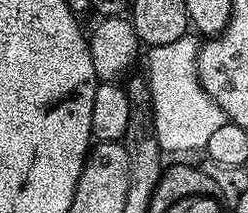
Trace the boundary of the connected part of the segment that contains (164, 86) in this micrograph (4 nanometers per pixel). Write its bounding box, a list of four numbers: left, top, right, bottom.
[146,35,227,151]

